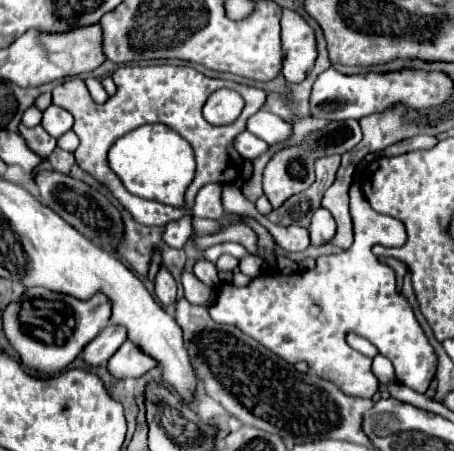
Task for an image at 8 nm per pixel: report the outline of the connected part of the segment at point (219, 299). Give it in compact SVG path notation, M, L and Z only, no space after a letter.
M359 185L351 187L349 195L355 241L347 251L321 255L311 271L295 275L263 273L253 277L245 287L233 289L221 285L219 293L207 289L191 271L183 269L181 285L185 297L193 305L209 307L215 321L241 329L287 363L305 361L311 373L331 381L345 395L371 398L379 389L371 370L372 359L347 345L347 333L351 331L371 341L381 355L393 361L399 383L425 393L435 375L435 351L419 327L411 305L397 293L393 269L379 263L371 253L375 243L395 243L395 219L377 215L365 203Z

